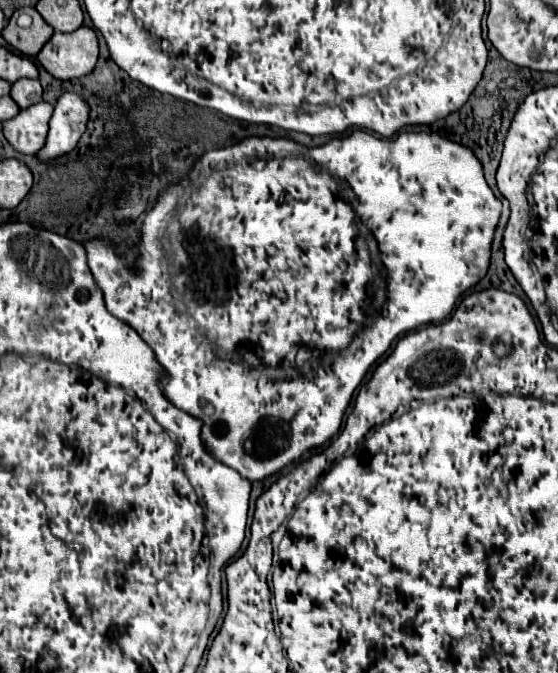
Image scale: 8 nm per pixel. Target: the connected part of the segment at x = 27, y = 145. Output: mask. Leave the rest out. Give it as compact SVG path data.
M38 102L6 120L2 124L2 132L16 152L36 154L42 148L42 142L46 142L50 116L52 106L48 102Z

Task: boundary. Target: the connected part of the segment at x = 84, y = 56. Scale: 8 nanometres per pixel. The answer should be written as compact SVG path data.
M80 26L70 34L54 32L36 58L58 80L82 78L96 66L98 38L88 26Z

